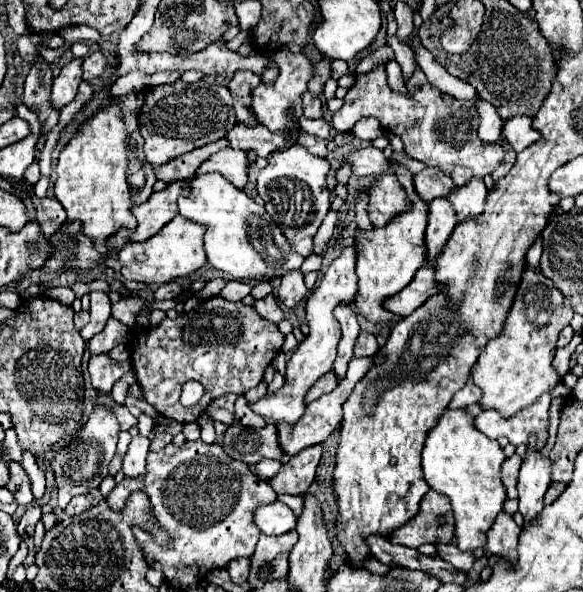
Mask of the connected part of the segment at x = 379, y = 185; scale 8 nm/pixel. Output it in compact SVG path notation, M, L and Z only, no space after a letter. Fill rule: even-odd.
M383 174L369 188L369 218L373 226L381 228L399 214L411 210L413 202L395 174Z

